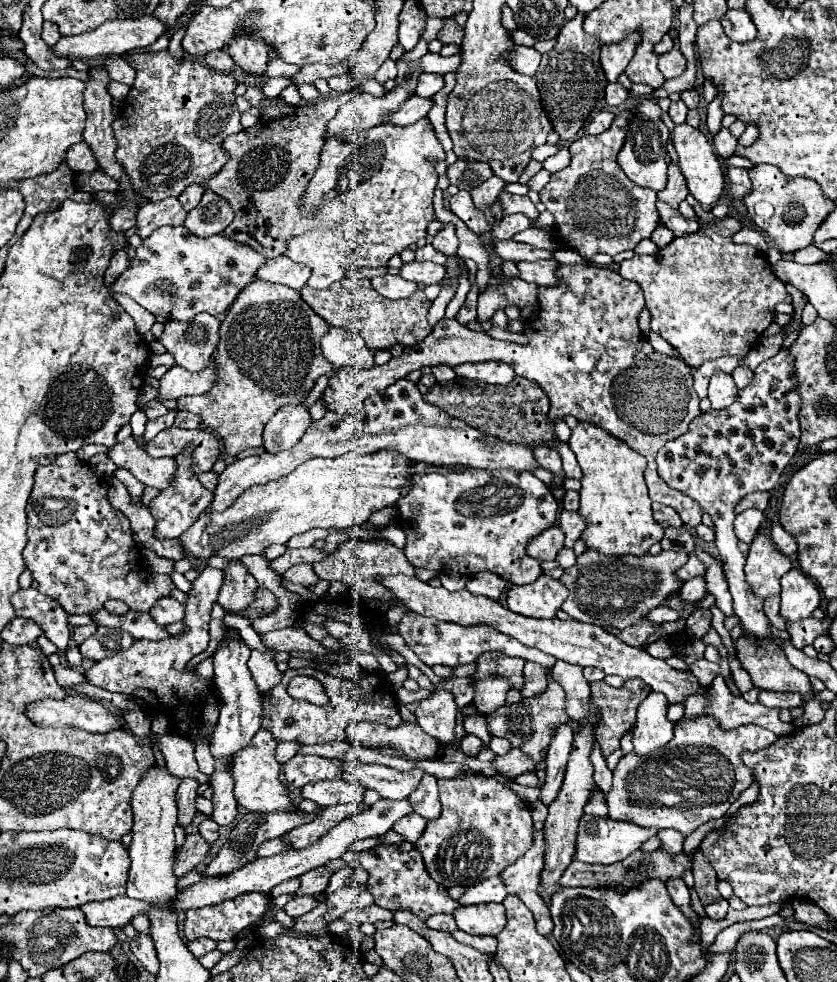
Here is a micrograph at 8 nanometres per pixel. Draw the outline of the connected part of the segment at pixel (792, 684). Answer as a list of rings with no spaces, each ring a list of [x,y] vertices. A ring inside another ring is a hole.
[[[740,636],[736,640],[736,650],[738,650],[738,658],[742,662],[742,668],[752,676],[752,682],[760,690],[796,692],[796,694],[802,696],[804,702],[816,698],[816,692],[812,690],[808,676],[788,662],[788,658],[784,656],[784,650],[774,640],[760,640],[758,642],[758,640],[752,640],[752,636]]]

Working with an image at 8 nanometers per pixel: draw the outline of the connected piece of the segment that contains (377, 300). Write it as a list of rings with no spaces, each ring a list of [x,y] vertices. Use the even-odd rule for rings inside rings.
[[[342,278],[324,290],[304,286],[300,290],[300,294],[302,294],[304,302],[318,316],[322,316],[330,326],[342,326],[342,328],[358,332],[366,340],[368,348],[372,348],[372,350],[390,348],[394,344],[404,344],[404,346],[418,344],[432,330],[426,320],[426,314],[428,314],[428,308],[432,302],[424,296],[422,290],[416,290],[406,300],[390,300],[390,298],[380,296],[372,288],[368,278],[362,278],[362,280]]]

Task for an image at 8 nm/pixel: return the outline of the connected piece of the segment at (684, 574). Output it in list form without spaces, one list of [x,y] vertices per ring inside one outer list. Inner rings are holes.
[[[690,554],[690,560],[682,566],[682,568],[678,568],[676,570],[676,576],[680,576],[680,580],[688,580],[688,578],[692,578],[692,576],[700,576],[700,574],[704,574],[704,564],[694,556],[694,554]]]

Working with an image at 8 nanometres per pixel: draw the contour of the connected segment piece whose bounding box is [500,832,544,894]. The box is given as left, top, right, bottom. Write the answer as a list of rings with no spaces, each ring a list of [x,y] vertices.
[[[536,832],[532,848],[500,874],[508,894],[518,894],[522,890],[538,888],[540,868],[544,866],[542,856],[544,856],[544,836],[542,836],[542,832]]]

